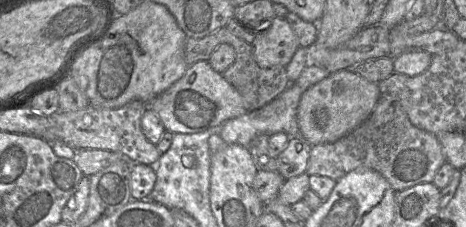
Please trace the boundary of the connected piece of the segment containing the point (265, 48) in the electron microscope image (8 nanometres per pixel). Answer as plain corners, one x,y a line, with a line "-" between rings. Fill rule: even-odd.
276,16
268,29
256,34
252,46
257,64
271,68
286,67
300,45
286,18

